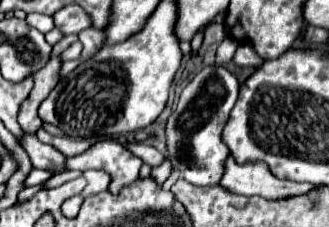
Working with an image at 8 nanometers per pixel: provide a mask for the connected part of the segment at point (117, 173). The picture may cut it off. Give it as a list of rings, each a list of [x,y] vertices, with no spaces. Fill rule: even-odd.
[[[96,142],[90,150],[80,156],[66,160],[66,170],[86,170],[104,168],[111,176],[108,187],[111,193],[118,194],[122,186],[132,184],[138,178],[142,160],[128,152],[120,142]]]

